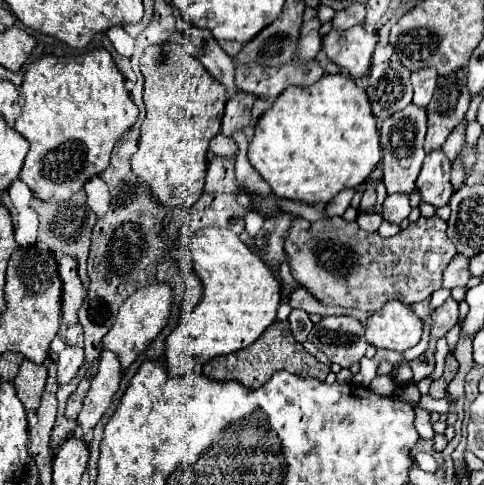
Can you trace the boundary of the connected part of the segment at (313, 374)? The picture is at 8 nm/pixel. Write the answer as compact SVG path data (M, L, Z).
M274 322L254 344L250 344L244 350L238 350L236 354L226 354L220 358L212 358L210 362L204 364L204 376L212 380L236 380L246 388L260 388L266 384L276 370L288 370L290 374L304 376L304 378L316 378L316 380L326 380L330 374L330 368L320 364L314 356L310 356L302 344L298 344L292 338L290 324L288 322Z

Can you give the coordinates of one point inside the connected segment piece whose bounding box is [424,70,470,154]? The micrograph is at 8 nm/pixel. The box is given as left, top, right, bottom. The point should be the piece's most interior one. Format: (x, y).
(450, 101)

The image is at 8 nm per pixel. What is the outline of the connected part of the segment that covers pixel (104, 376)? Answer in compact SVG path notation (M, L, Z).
M104 350L100 356L98 372L92 378L92 386L84 398L82 412L78 414L78 426L82 430L92 430L98 424L98 420L106 414L114 400L114 394L118 392L120 376L122 372L116 354Z

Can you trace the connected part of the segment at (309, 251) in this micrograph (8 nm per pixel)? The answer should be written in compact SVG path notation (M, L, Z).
M438 216L418 218L418 222L400 230L392 238L380 238L378 232L368 234L360 230L356 222L346 222L342 218L324 218L314 224L294 218L284 238L284 252L290 258L290 272L296 282L300 282L320 304L358 308L366 312L376 312L390 300L400 300L408 306L428 300L442 288L442 272L456 256L456 248L446 236L446 222Z

